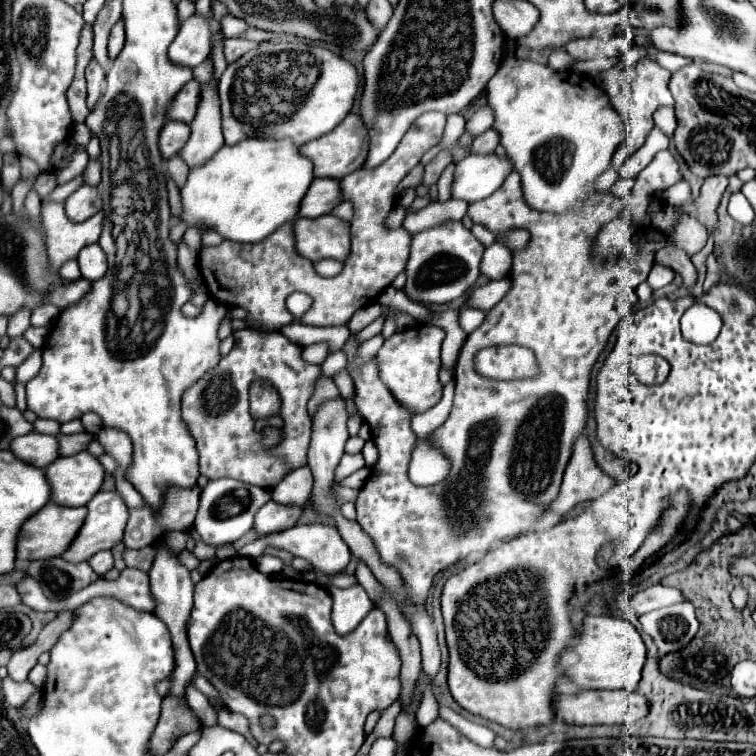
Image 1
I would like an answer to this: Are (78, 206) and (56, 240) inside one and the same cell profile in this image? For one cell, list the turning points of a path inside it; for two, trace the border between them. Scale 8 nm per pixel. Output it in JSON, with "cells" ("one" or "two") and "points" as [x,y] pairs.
{"cells":"two","points":[[64,203],[65,214],[71,222],[84,222],[87,218],[102,211]]}

